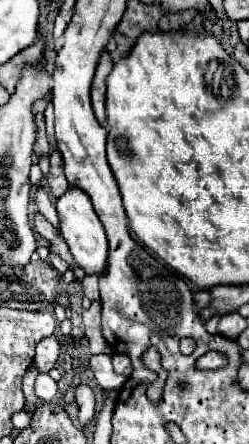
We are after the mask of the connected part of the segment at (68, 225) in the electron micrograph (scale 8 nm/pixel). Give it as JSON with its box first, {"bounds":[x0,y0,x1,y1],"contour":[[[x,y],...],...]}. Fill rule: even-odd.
{"bounds":[56,188,108,276],"contour":[[[70,188],[62,198],[56,200],[56,210],[60,216],[60,232],[70,248],[70,254],[72,254],[76,266],[80,266],[86,274],[102,276],[106,272],[106,264],[108,264],[108,240],[106,240],[104,226],[98,220],[88,196],[84,192],[80,192],[80,188]]]}

